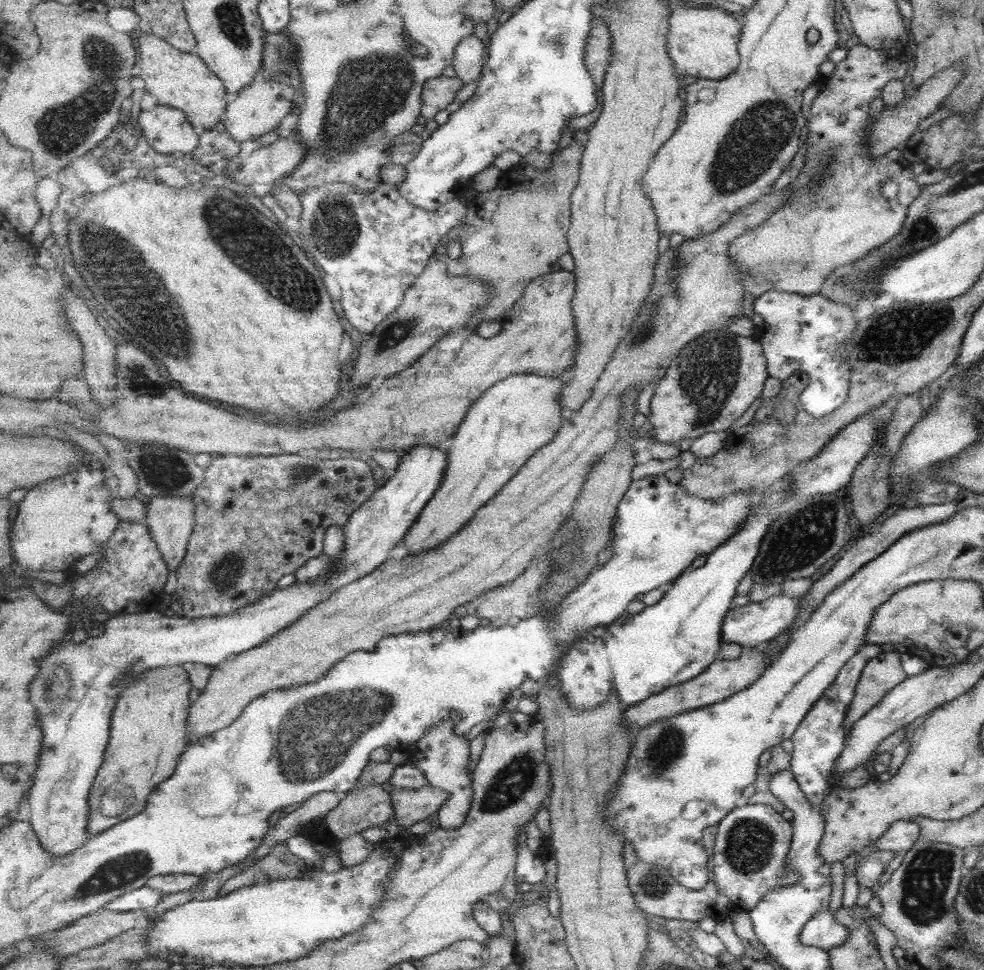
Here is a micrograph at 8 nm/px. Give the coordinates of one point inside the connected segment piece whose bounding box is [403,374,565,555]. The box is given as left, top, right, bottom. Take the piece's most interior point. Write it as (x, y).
(513, 419)

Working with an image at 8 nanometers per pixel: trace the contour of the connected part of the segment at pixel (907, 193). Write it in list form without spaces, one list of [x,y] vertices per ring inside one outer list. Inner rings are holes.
[[[908,40],[908,44],[901,50],[885,49],[875,52],[867,46],[862,44],[852,45],[847,49],[847,58],[841,60],[839,63],[834,64],[832,76],[825,80],[824,90],[817,93],[816,97],[812,100],[809,108],[811,117],[809,123],[807,123],[807,153],[804,157],[804,165],[800,168],[800,171],[789,183],[789,190],[791,190],[791,197],[787,198],[779,208],[776,208],[761,224],[757,227],[753,227],[750,231],[744,232],[734,238],[733,242],[729,244],[729,257],[736,264],[739,271],[740,279],[743,283],[743,294],[742,294],[742,313],[743,316],[747,317],[757,327],[762,326],[762,318],[754,311],[753,301],[764,292],[767,291],[779,291],[800,294],[803,296],[814,295],[821,293],[826,285],[824,278],[833,270],[843,270],[848,267],[849,264],[853,263],[853,260],[858,260],[861,256],[864,256],[869,252],[869,248],[877,248],[879,244],[891,240],[902,227],[905,217],[908,212],[908,204],[915,200],[919,196],[921,188],[915,183],[914,175],[911,173],[912,165],[906,159],[906,153],[902,149],[896,149],[887,151],[885,154],[872,158],[868,154],[868,144],[866,144],[866,134],[868,133],[868,126],[872,123],[872,119],[867,115],[867,108],[869,101],[875,97],[880,96],[880,90],[887,84],[887,82],[893,79],[900,80],[905,76],[905,70],[907,68],[907,62],[909,60],[909,54],[913,55],[913,44]],[[902,51],[903,56],[895,58],[897,53]]]

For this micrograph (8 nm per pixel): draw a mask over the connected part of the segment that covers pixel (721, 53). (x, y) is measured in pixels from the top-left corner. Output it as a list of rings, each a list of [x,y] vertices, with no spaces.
[[[668,3],[672,10],[667,52],[674,61],[679,77],[696,76],[699,79],[722,79],[730,75],[741,58],[738,57],[738,42],[742,25],[738,16],[725,14],[722,8],[703,10],[701,7],[679,6]]]

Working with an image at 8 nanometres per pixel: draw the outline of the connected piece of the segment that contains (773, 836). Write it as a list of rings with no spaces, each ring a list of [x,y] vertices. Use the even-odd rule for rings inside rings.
[[[745,802],[725,815],[716,824],[716,829],[709,873],[717,894],[723,896],[732,909],[749,912],[767,892],[800,881],[799,873],[792,868],[787,870],[784,862],[790,847],[792,825],[769,805]]]

